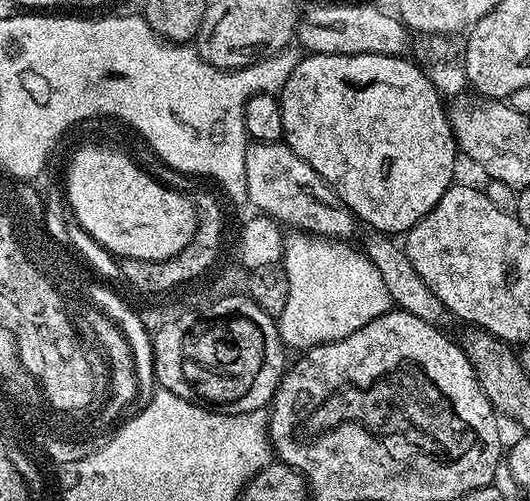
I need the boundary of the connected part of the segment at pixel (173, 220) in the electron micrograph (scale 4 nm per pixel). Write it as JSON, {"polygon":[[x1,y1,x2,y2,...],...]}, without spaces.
{"polygon":[[84,146,68,166,68,202,79,229,89,239,103,246,117,259,164,261,178,256,195,236,196,212,191,197,183,198,176,190,155,182,140,166,135,166,124,154,104,146]]}

